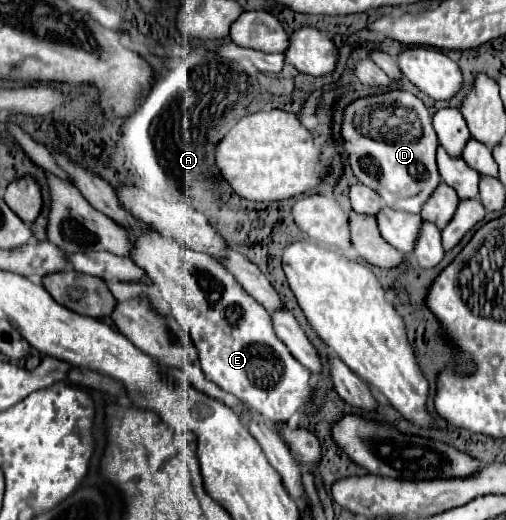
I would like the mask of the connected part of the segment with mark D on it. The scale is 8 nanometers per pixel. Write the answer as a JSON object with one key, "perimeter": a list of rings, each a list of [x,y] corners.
{"perimeter":[[[392,90],[352,102],[344,112],[342,138],[354,176],[364,186],[376,190],[388,208],[420,214],[422,204],[440,184],[436,168],[438,138],[432,128],[432,116],[420,98]]]}

